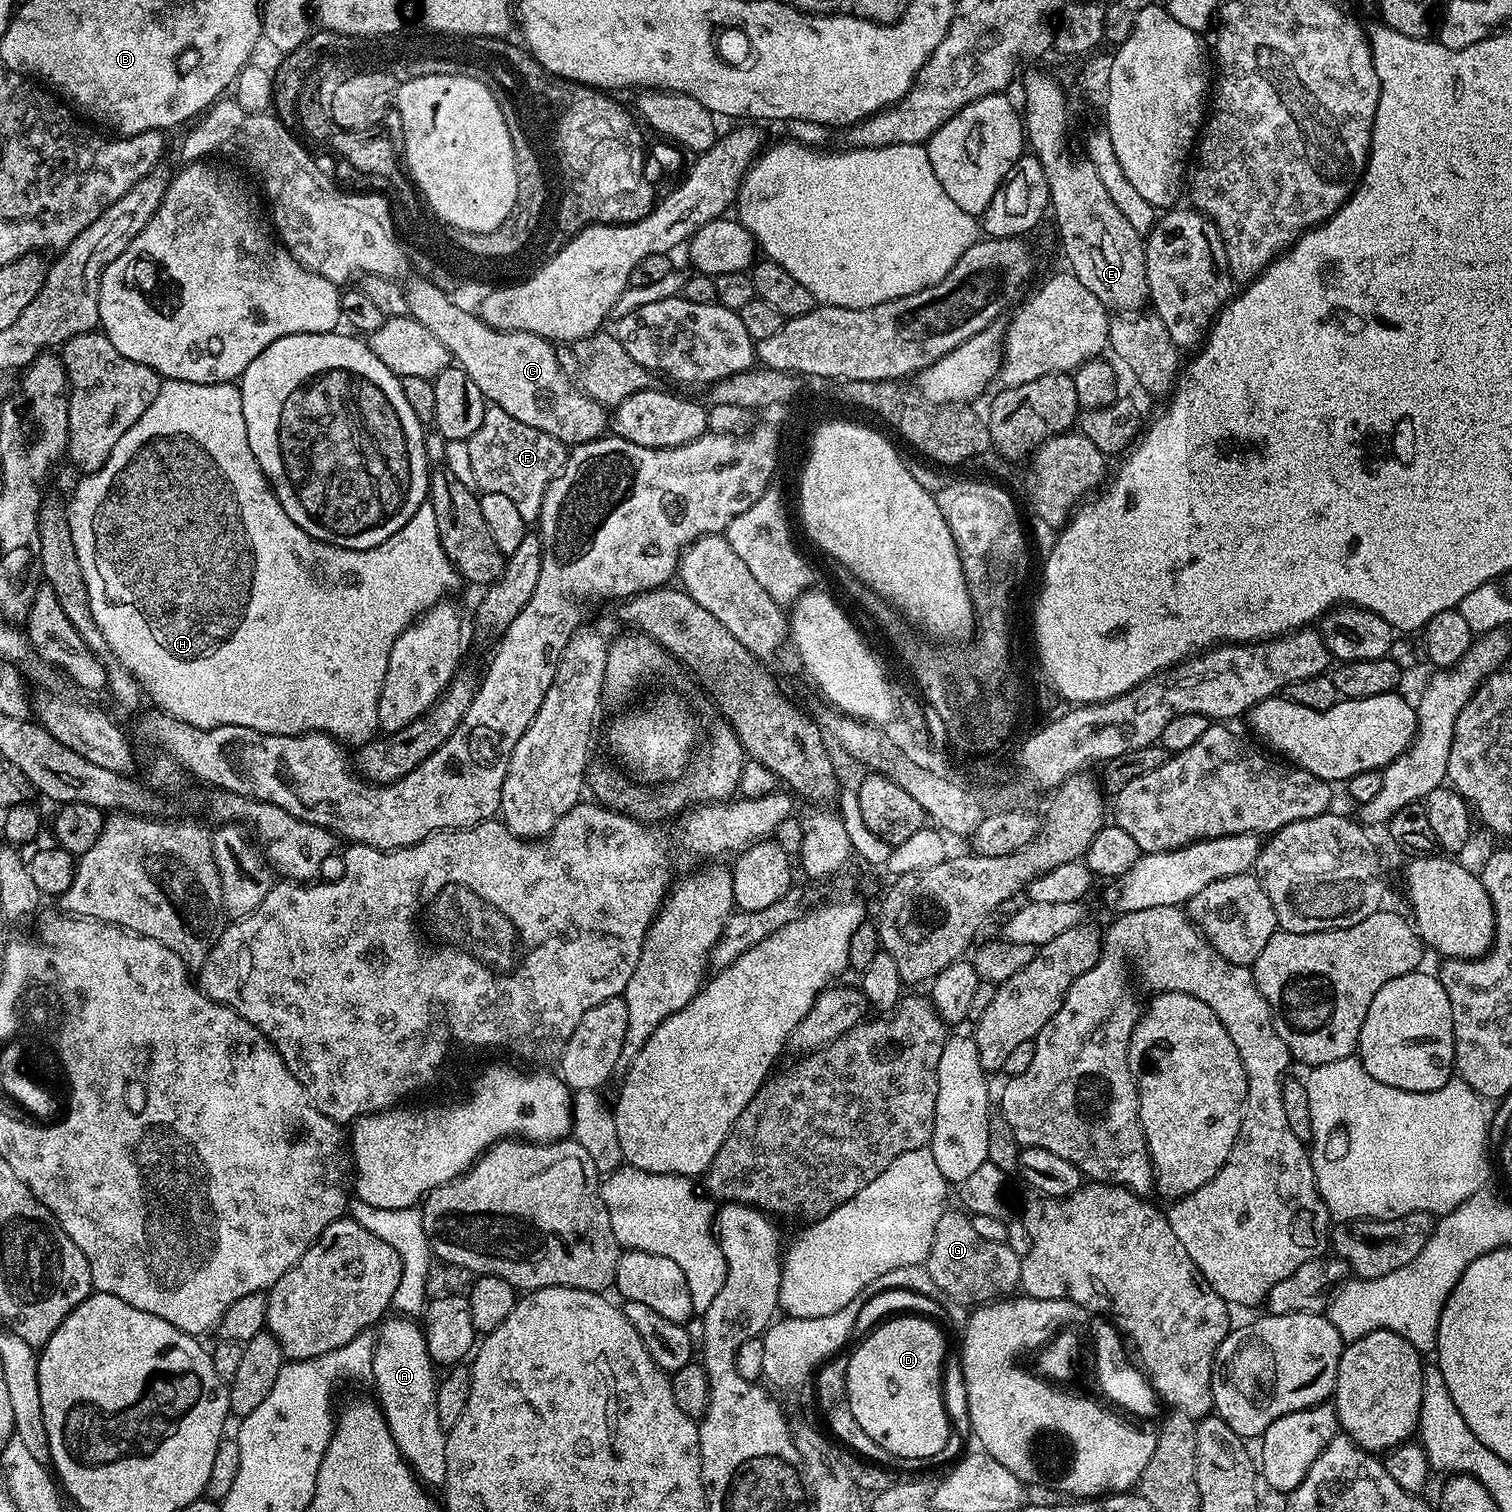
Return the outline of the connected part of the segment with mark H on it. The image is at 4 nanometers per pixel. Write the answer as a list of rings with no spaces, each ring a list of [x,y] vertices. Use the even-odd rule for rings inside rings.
[[[164,380],[158,390],[158,398],[154,398],[154,402],[150,402],[146,414],[142,414],[142,418],[138,418],[138,422],[134,422],[134,426],[130,426],[130,430],[126,430],[126,434],[122,434],[122,438],[118,438],[118,442],[114,442],[114,450],[110,450],[110,458],[106,458],[106,462],[97,472],[89,472],[79,478],[81,480],[77,482],[76,489],[72,492],[72,501],[69,499],[66,507],[68,509],[68,521],[70,522],[70,534],[74,538],[74,550],[78,550],[78,562],[82,566],[82,578],[86,582],[86,590],[90,590],[90,614],[94,614],[94,622],[98,622],[98,630],[102,630],[102,638],[106,638],[109,653],[116,656],[118,662],[122,666],[126,666],[126,670],[130,670],[130,674],[139,682],[141,689],[146,693],[147,699],[149,696],[156,703],[153,705],[159,711],[170,714],[190,726],[206,729],[217,728],[218,726],[250,726],[250,730],[258,730],[275,736],[303,736],[305,732],[324,732],[328,736],[333,736],[335,740],[339,740],[345,746],[353,746],[352,744],[361,746],[377,738],[380,732],[378,698],[382,694],[382,682],[386,678],[388,659],[394,642],[418,617],[424,615],[435,604],[441,603],[447,597],[444,595],[455,586],[456,580],[458,581],[457,570],[451,564],[451,560],[447,557],[442,542],[439,540],[437,519],[434,516],[432,504],[425,502],[422,506],[418,506],[418,510],[412,515],[410,522],[406,522],[406,526],[402,526],[402,530],[398,530],[393,536],[386,538],[386,542],[382,542],[373,548],[366,550],[335,548],[333,544],[323,544],[321,540],[314,539],[294,523],[290,514],[286,514],[286,510],[282,510],[282,502],[278,502],[275,492],[272,491],[267,478],[262,474],[262,470],[254,458],[254,450],[250,450],[250,438],[246,438],[246,418],[242,418],[240,390],[232,382],[227,384],[199,384],[185,380]],[[335,564],[336,572],[328,572]]]

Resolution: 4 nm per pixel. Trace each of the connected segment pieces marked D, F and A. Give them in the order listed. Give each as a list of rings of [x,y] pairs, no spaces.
[[[895,1315],[865,1335],[848,1356],[846,1406],[858,1426],[882,1450],[890,1450],[898,1458],[922,1458],[928,1462],[948,1444],[948,1412],[940,1389],[944,1336],[939,1326],[922,1315]]]
[[[488,406],[484,410],[482,426],[474,430],[466,442],[466,448],[468,468],[472,471],[471,483],[481,493],[502,494],[510,498],[518,514],[522,514],[525,525],[535,525],[540,519],[542,498],[546,498],[546,490],[568,461],[569,449],[566,445],[534,426],[526,426],[526,422],[518,422],[518,418],[510,418],[506,410]]]
[[[412,1318],[385,1319],[379,1325],[372,1346],[371,1381],[374,1382],[380,1410],[401,1456],[417,1477],[428,1486],[443,1485],[446,1472],[446,1430],[438,1419],[438,1378],[435,1365],[426,1350],[424,1330]]]

